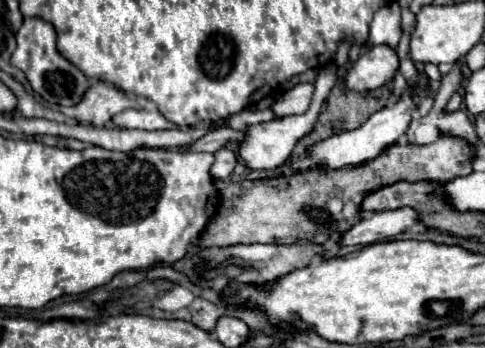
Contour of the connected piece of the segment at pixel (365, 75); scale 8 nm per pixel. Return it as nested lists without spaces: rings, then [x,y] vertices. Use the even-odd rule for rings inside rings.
[[[374,46],[362,54],[344,74],[344,88],[366,92],[384,86],[398,72],[398,56],[388,46]]]

